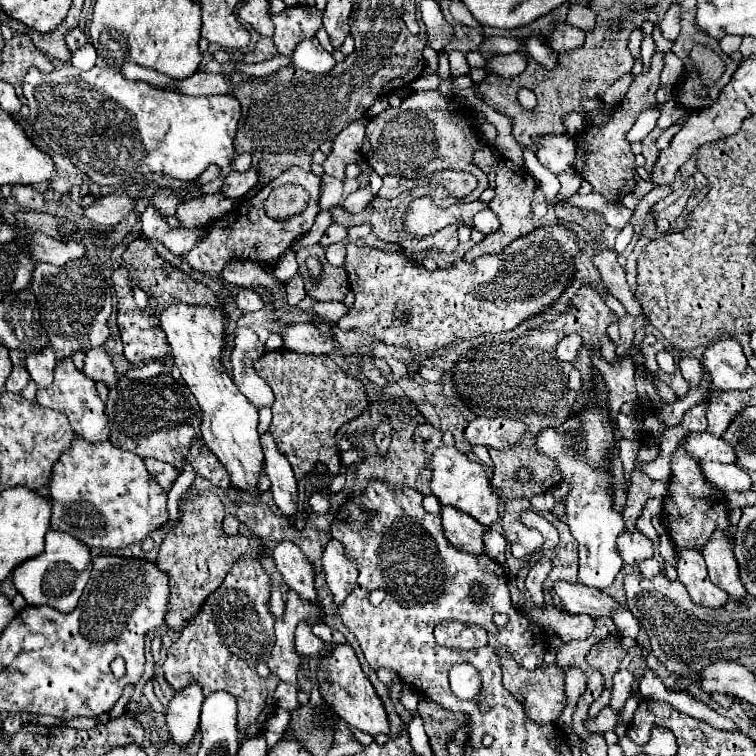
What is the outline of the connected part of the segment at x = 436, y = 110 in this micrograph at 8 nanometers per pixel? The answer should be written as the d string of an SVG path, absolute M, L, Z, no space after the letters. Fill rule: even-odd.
M417 91L403 99L401 107L385 109L381 115L373 117L367 125L365 147L367 155L365 161L379 173L379 175L403 175L403 177L417 177L429 175L438 170L455 169L467 171L477 179L477 188L467 197L464 203L479 199L487 187L487 175L481 173L473 163L473 151L483 149L483 141L477 129L465 123L467 113L461 113L461 107L455 101L445 101L437 91ZM415 159L429 159L427 163L415 163Z

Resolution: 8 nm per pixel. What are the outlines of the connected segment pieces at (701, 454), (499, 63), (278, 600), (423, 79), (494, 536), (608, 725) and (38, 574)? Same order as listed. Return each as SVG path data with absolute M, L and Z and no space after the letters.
M691 433L687 437L685 449L691 457L699 461L719 461L719 463L735 463L737 455L729 443L725 443L721 437L713 433Z
M521 51L511 53L511 55L497 55L493 57L487 67L503 77L517 77L525 71L527 67L527 55L523 55Z
M271 585L271 611L275 617L281 617L283 615L283 609L285 609L285 603L283 603L283 595L279 591L279 587Z
M435 73L435 75L421 75L419 79L415 79L413 83L411 83L411 87L413 89L437 89L437 85L439 85L439 75Z
M488 530L483 536L483 542L485 554L489 555L494 561L504 565L507 546L507 540L504 536L495 531Z
M607 705L599 713L599 717L595 721L589 719L589 725L587 727L593 729L593 731L597 731L597 733L605 733L605 731L611 731L615 725L617 725L617 713L615 713L615 709L611 705Z
M51 529L45 537L45 551L21 563L21 567L13 571L13 583L27 601L27 605L49 605L61 613L69 613L77 605L83 587L89 579L89 573L91 573L89 547L85 547L71 535L63 535Z

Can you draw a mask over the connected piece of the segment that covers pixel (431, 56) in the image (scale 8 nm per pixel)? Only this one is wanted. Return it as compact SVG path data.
M427 47L423 51L423 57L425 57L425 71L427 73L435 73L437 71L437 65L439 65L439 53L433 51L431 47Z

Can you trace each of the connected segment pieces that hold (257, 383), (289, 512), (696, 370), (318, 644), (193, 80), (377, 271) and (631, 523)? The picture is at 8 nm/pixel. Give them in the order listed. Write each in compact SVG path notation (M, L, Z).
M237 327L233 339L233 353L231 353L231 367L233 367L233 383L237 389L253 403L257 409L273 405L273 391L265 385L263 379L253 369L253 361L257 361L265 353L263 343L259 341L257 333L249 327Z
M265 433L261 437L261 447L265 453L263 473L271 479L273 501L281 509L281 513L287 515L289 521L293 521L297 513L297 479L293 475L293 469L289 461L285 461L285 455L277 451L271 433Z
M683 357L679 361L679 369L685 377L685 381L689 384L689 387L697 387L701 383L701 377L703 377L703 371L701 371L701 363L699 359L695 357Z
M301 621L301 625L297 625L295 647L297 647L297 653L303 653L307 657L319 657L323 653L323 641L319 641L311 633L311 625L307 625L307 621Z
M193 73L187 79L181 79L175 83L173 91L181 95L191 95L191 97L209 97L209 95L227 95L231 93L229 81L225 81L223 75L213 75L213 73Z
M563 225L537 227L529 235L523 235L521 239L509 243L509 247L505 247L505 251L501 253L481 255L473 263L459 259L451 265L451 269L427 271L423 265L405 259L401 251L379 251L349 243L343 267L347 271L351 291L355 293L355 305L349 309L347 315L337 321L337 325L343 331L363 331L387 345L405 347L413 355L433 353L451 345L457 339L509 333L531 317L547 311L561 297L561 293L573 281L575 257L583 253L585 247L587 241L579 237L573 229L567 229Z
M633 469L631 487L627 493L627 505L623 511L625 529L629 529L629 531L635 529L635 521L639 519L641 509L647 499L665 497L665 493L667 493L667 481L653 481L649 477L645 477L639 469Z

